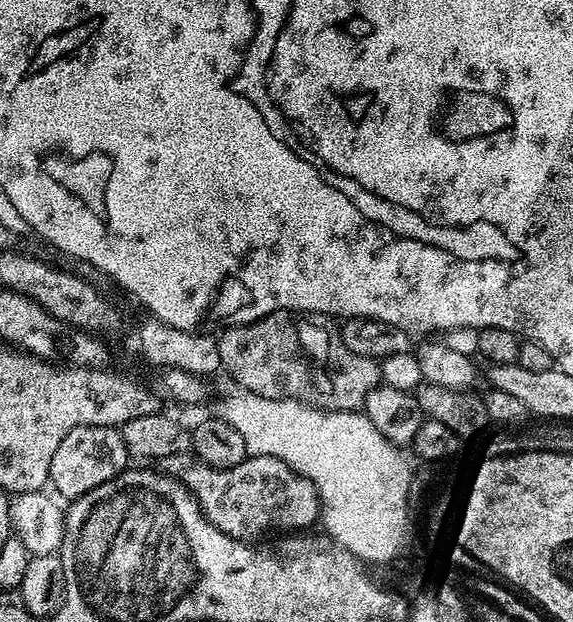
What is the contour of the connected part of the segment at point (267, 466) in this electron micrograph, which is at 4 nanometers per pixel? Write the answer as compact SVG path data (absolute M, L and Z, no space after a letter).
M191 451L182 454L170 454L170 458L158 461L159 471L172 476L180 484L185 484L198 502L204 518L214 525L222 534L235 540L252 542L255 536L263 532L280 532L276 534L296 534L308 530L312 523L320 520L320 496L316 487L309 480L297 474L286 462L273 456L249 456L247 460L238 462L233 468L215 468L202 462Z

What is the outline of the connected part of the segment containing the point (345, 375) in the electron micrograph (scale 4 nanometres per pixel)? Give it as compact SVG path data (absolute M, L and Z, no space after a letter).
M271 312L256 320L253 324L228 326L219 334L216 341L218 354L221 355L220 367L233 376L239 387L251 389L252 384L252 340L256 344L268 344L260 352L260 380L264 383L263 391L275 400L302 400L314 408L322 408L326 412L355 412L363 409L366 396L382 383L380 365L375 360L362 354L354 354L346 342L342 342L339 331L327 328L327 323L317 322L312 318L297 318L291 312Z

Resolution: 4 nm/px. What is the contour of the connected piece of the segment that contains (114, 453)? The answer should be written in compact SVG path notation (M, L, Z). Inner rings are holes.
M78 426L74 430L70 430L70 434L66 434L66 438L62 438L62 442L58 445L58 451L55 452L54 458L50 461L50 474L48 478L51 487L56 487L55 495L60 498L65 496L65 501L71 502L77 500L82 494L86 494L106 482L110 482L115 476L125 471L129 464L130 457L120 437L119 427Z

